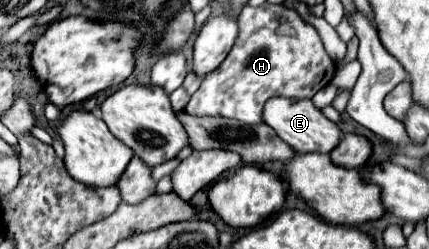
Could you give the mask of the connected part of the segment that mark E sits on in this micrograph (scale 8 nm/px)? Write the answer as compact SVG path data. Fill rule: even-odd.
M270 99L264 107L264 123L270 125L296 153L330 153L342 139L338 123L330 121L310 99Z

